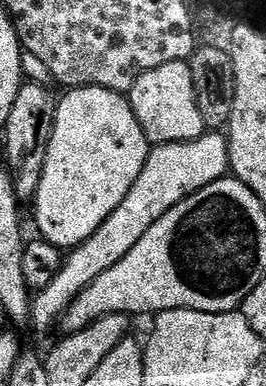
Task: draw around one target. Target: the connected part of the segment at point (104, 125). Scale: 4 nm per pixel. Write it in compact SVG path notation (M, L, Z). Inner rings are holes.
M103 87L69 89L66 97L56 102L57 113L53 116L53 130L49 136L47 155L43 163L43 177L39 179L39 189L32 206L37 229L44 240L50 241L56 249L72 251L81 245L127 199L127 191L139 179L139 171L149 158L150 143L145 132L139 127L139 119L129 106L128 96Z

